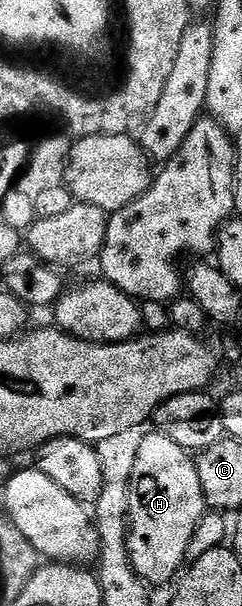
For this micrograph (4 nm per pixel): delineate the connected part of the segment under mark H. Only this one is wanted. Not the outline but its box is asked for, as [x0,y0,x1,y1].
[128,432,207,587]

